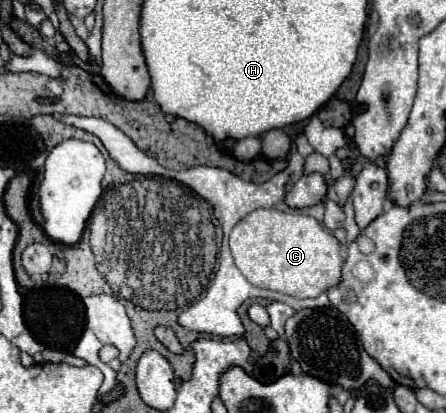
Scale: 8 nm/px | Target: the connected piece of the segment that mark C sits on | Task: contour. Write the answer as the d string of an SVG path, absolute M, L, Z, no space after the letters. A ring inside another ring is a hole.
M275 208L253 210L253 214L247 214L233 226L229 246L235 266L253 286L277 290L295 298L315 298L325 288L337 284L341 276L343 258L339 242L315 218L305 214L281 212Z

